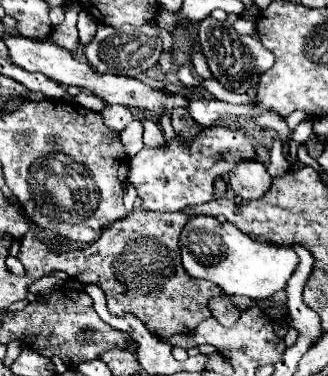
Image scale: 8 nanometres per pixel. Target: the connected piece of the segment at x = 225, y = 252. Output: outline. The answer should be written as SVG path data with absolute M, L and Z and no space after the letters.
M214 216L192 218L180 234L182 266L192 278L210 280L226 294L248 296L254 300L270 298L282 292L298 268L298 256L290 246L252 238L230 222L218 222Z

